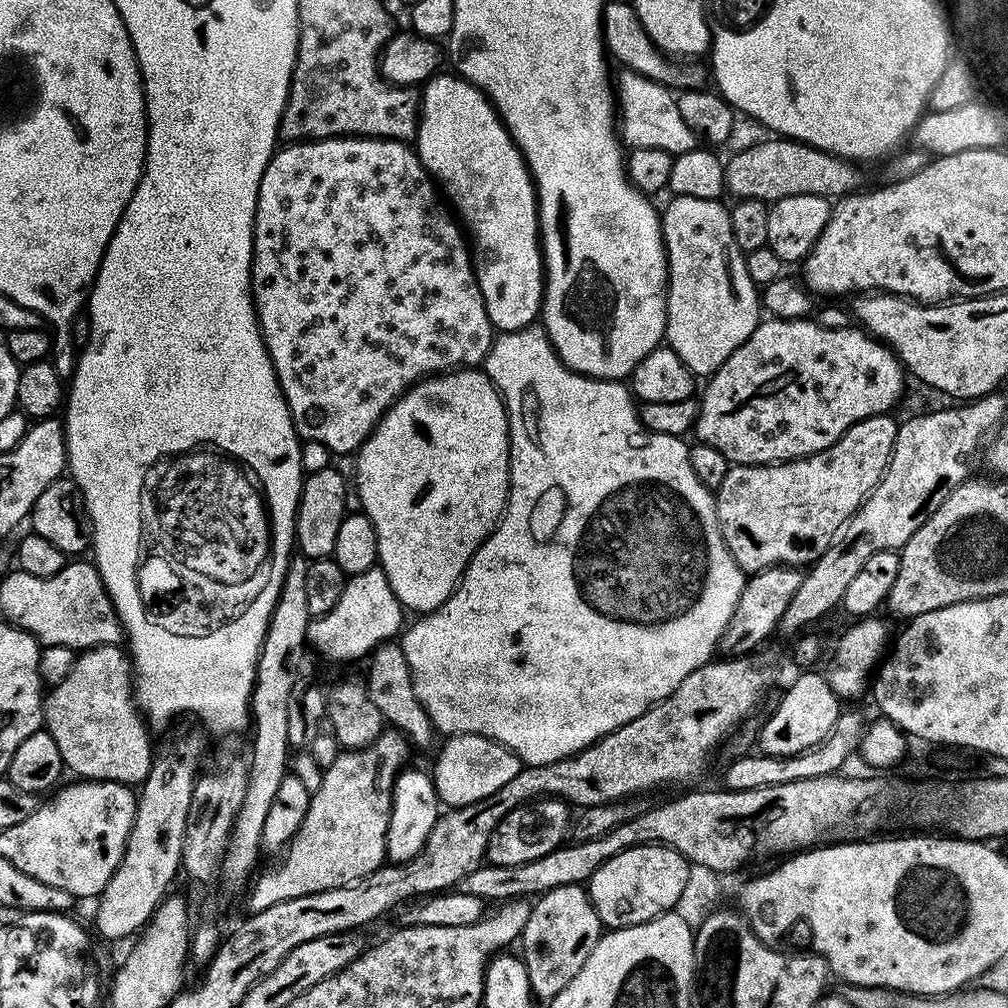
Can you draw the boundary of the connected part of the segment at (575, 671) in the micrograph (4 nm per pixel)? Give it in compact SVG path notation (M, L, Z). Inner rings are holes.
M529 326L522 330L499 333L493 339L492 351L485 358L482 368L483 371L488 373L488 377L491 378L500 395L504 397L504 408L508 411L508 503L504 505L504 514L500 517L500 523L497 524L496 529L484 539L482 546L478 546L478 550L470 558L464 575L461 576L459 584L456 585L455 590L450 594L450 598L446 598L446 602L442 602L442 606L438 606L433 612L423 613L419 618L413 619L416 620L413 624L411 621L407 625L406 631L402 636L402 647L406 654L406 662L410 662L410 670L414 678L416 692L424 703L424 709L430 714L432 724L435 725L437 733L455 734L458 736L462 734L485 736L491 740L496 740L502 746L510 749L511 752L516 753L525 765L540 767L543 764L556 763L560 759L573 756L583 751L584 748L591 746L599 738L610 735L617 728L630 723L632 719L638 718L649 707L671 695L692 671L698 670L711 661L714 656L712 651L721 647L724 632L728 629L728 623L734 618L738 600L742 598L746 574L740 569L734 554L730 554L730 550L722 538L722 530L720 529L718 514L716 513L716 497L713 489L706 487L700 481L694 466L690 464L689 445L687 443L683 444L685 441L679 436L654 433L645 428L640 419L637 401L634 399L627 383L618 380L595 380L593 376L583 376L574 370L570 370L562 363L559 354L554 350L554 346L548 341L547 332L540 326Z

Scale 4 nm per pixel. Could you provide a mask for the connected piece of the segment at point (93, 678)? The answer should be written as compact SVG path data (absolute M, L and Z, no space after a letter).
M111 644L110 646L98 646L97 648L85 648L77 655L74 666L70 670L70 674L66 674L63 682L58 682L47 693L46 703L44 705L44 728L54 738L55 745L61 755L63 767L68 772L77 772L77 777L86 780L113 780L125 786L139 786L152 772L152 762L154 759L154 748L152 752L152 736L149 725L146 723L145 717L142 715L134 695L134 669L129 653L123 647Z

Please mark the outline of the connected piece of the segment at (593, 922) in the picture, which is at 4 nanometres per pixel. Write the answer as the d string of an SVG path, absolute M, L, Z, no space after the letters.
M567 884L543 893L533 903L530 918L523 921L521 928L520 956L528 970L532 993L540 1000L551 1000L573 980L604 932L589 902L587 889L579 884Z

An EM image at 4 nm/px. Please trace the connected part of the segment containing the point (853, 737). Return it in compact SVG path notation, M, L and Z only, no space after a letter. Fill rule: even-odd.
M843 711L836 720L832 733L815 748L796 756L765 756L763 754L740 754L737 760L724 772L723 787L729 792L764 788L766 785L780 785L782 782L798 781L802 778L822 777L841 771L846 760L854 756L864 736L866 719L858 712Z

